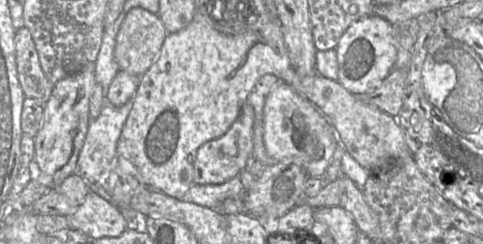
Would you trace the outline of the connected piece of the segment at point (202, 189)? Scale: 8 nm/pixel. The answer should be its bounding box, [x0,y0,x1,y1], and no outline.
[186,176,247,209]

